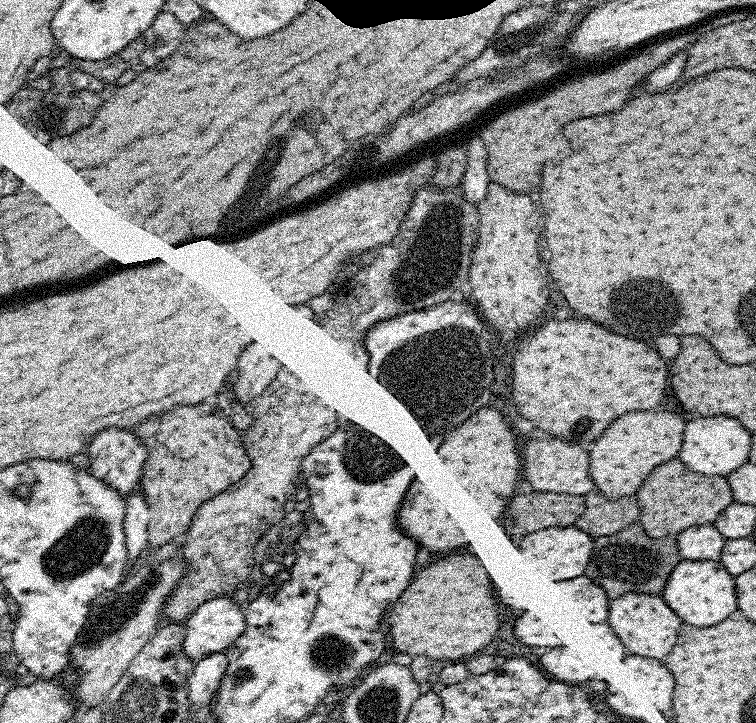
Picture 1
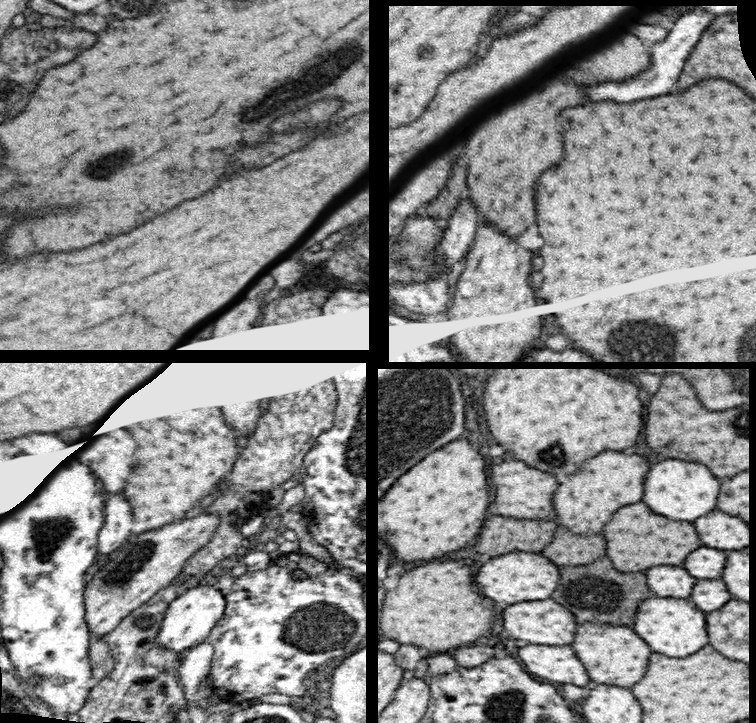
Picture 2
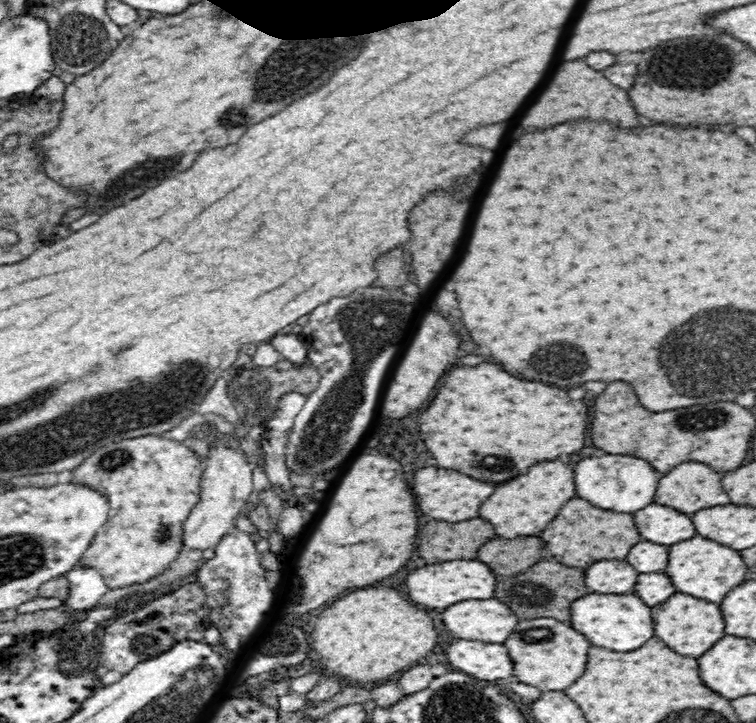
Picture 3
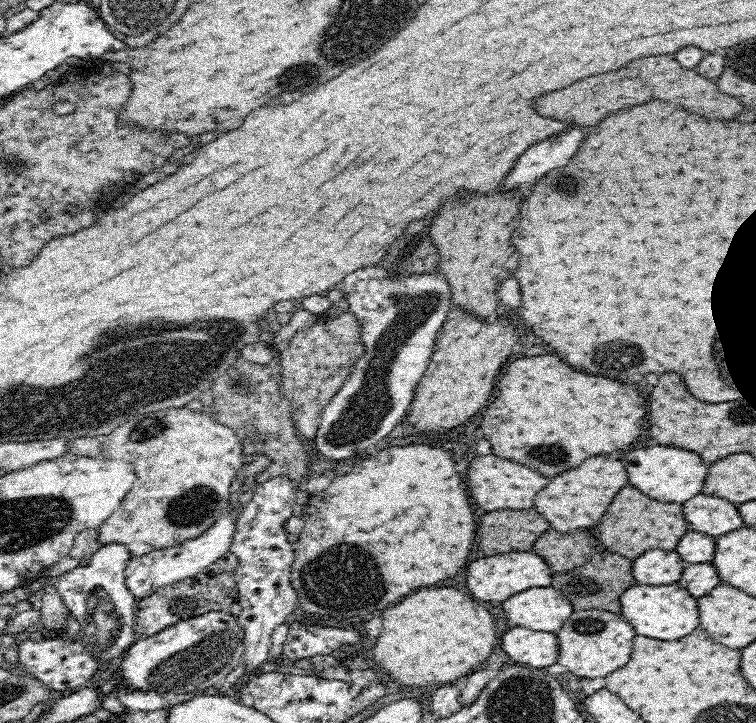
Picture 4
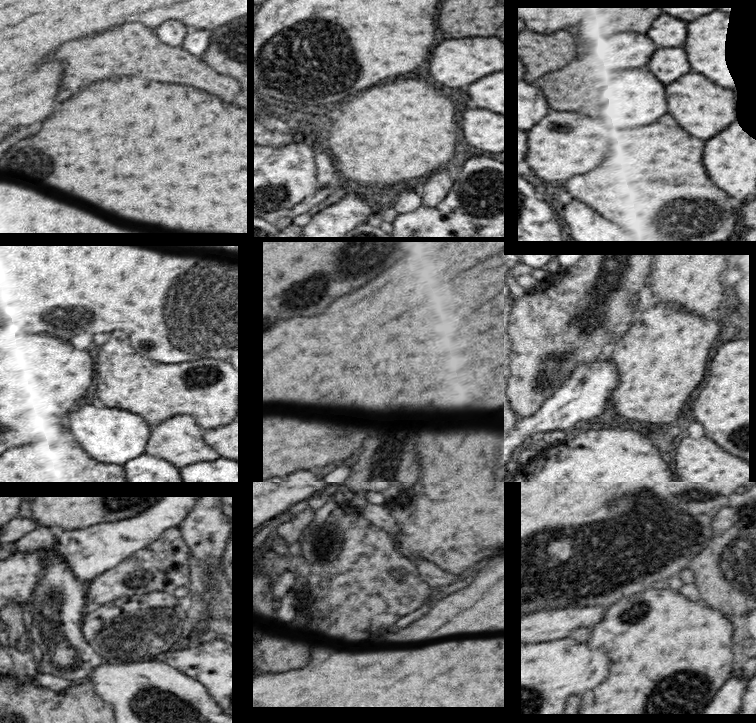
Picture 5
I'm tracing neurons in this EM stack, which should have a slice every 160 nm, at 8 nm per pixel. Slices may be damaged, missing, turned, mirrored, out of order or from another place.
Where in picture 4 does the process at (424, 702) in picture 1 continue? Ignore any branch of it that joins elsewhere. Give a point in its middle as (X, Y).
(401, 720)

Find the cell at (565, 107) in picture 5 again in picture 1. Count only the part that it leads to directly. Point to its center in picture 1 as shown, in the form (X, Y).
(630, 561)

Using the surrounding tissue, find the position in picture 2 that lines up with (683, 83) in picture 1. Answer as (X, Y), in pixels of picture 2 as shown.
(675, 89)

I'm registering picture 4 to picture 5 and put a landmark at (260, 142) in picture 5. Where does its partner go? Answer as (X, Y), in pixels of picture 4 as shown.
(296, 665)

